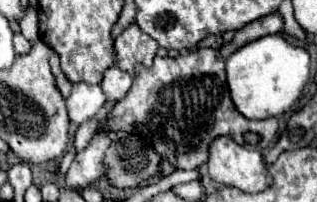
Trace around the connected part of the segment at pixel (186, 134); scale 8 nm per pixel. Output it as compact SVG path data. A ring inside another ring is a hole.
M215 49L183 53L177 59L155 57L151 67L137 65L133 87L109 115L107 127L143 135L177 169L197 169L207 163L207 145L219 135L229 135L251 151L265 149L277 135L275 117L251 121L235 109L225 81L225 63L217 59Z

